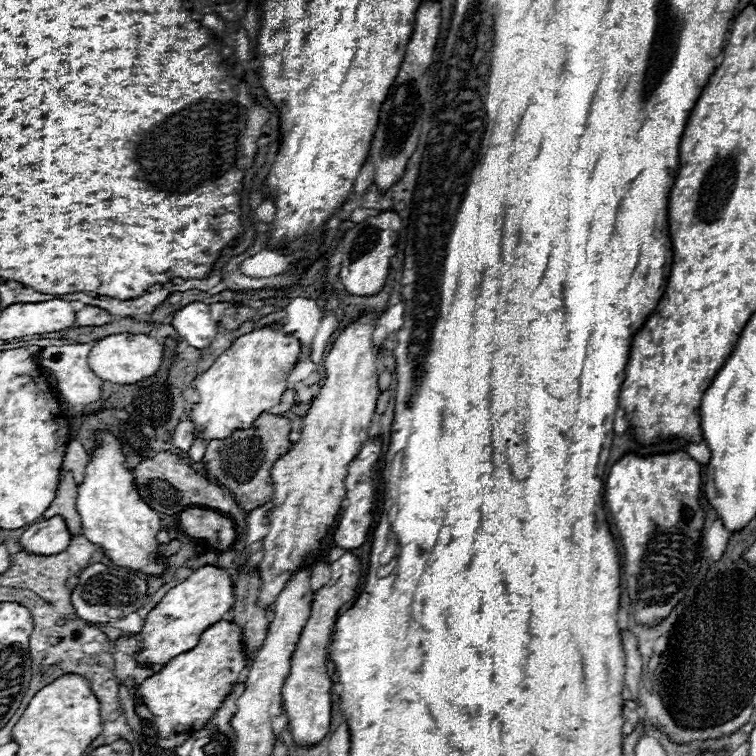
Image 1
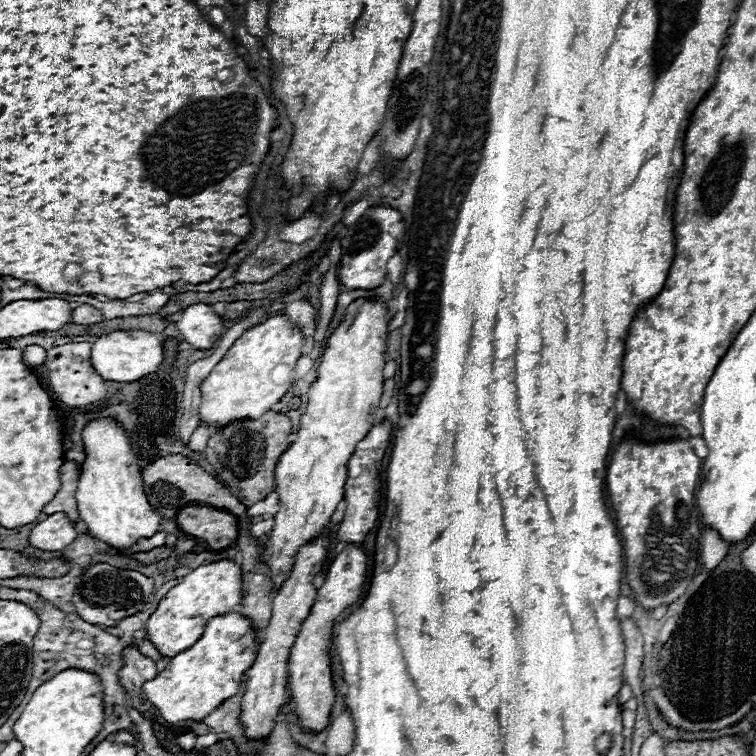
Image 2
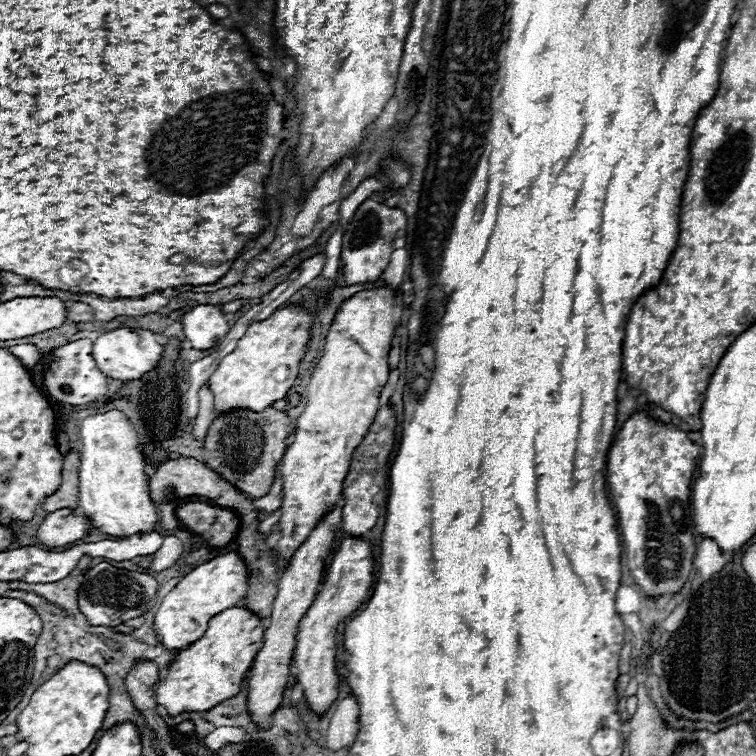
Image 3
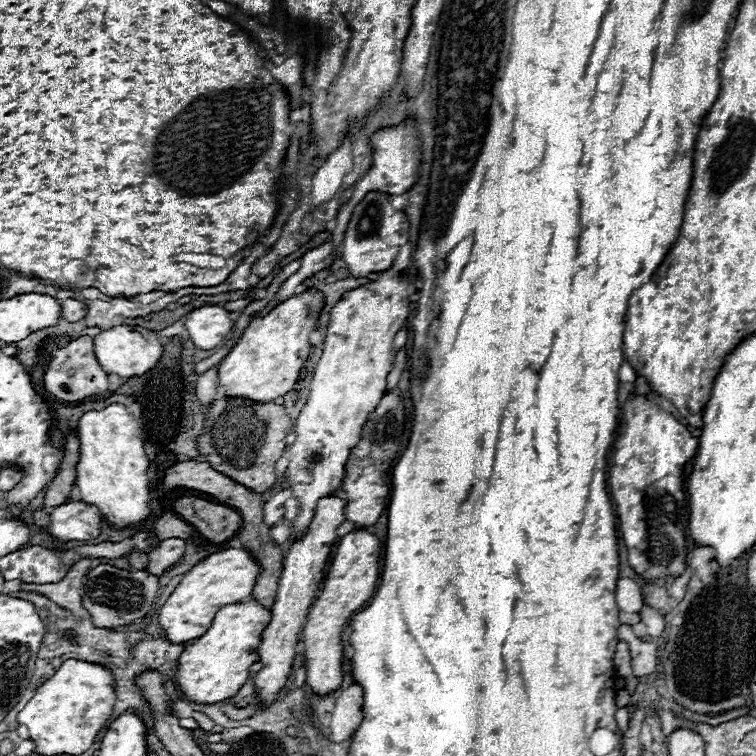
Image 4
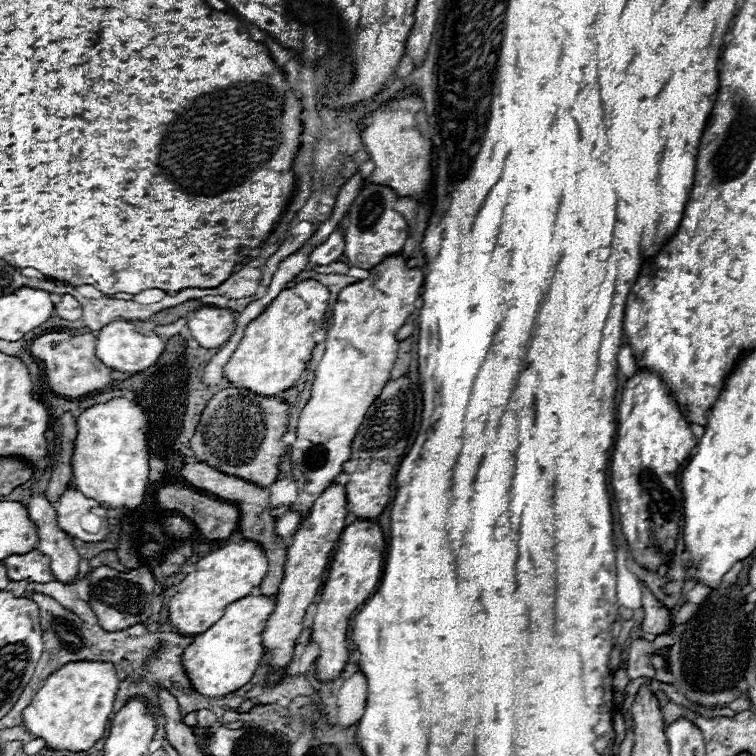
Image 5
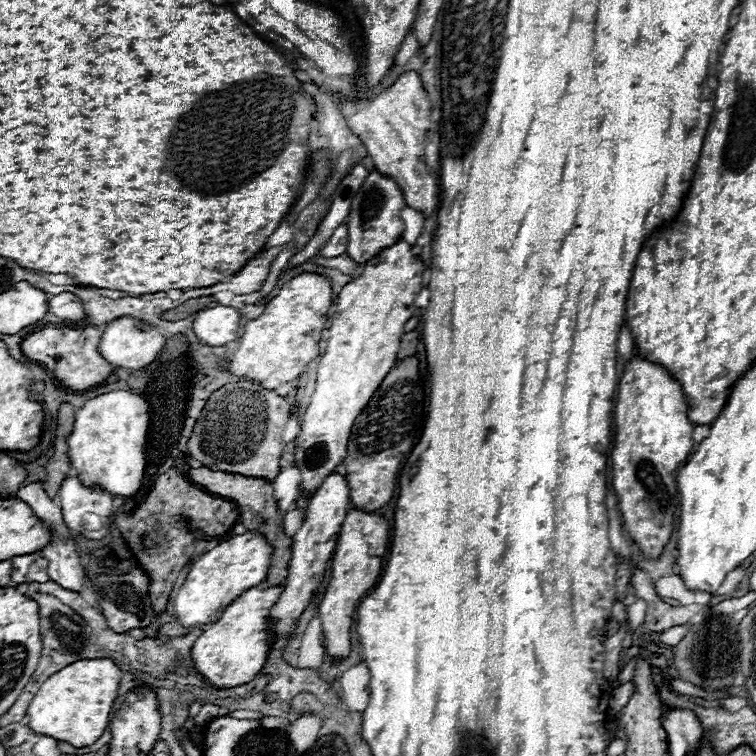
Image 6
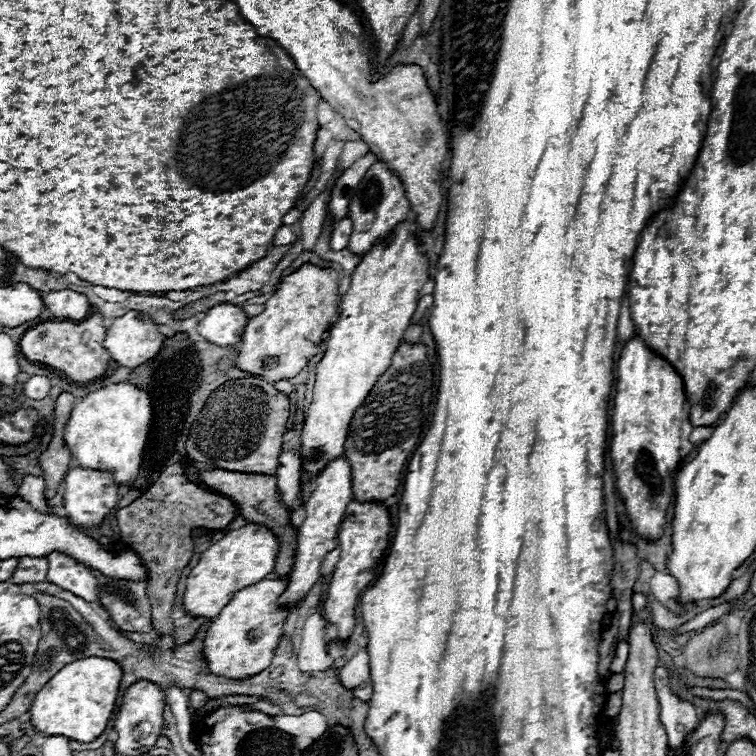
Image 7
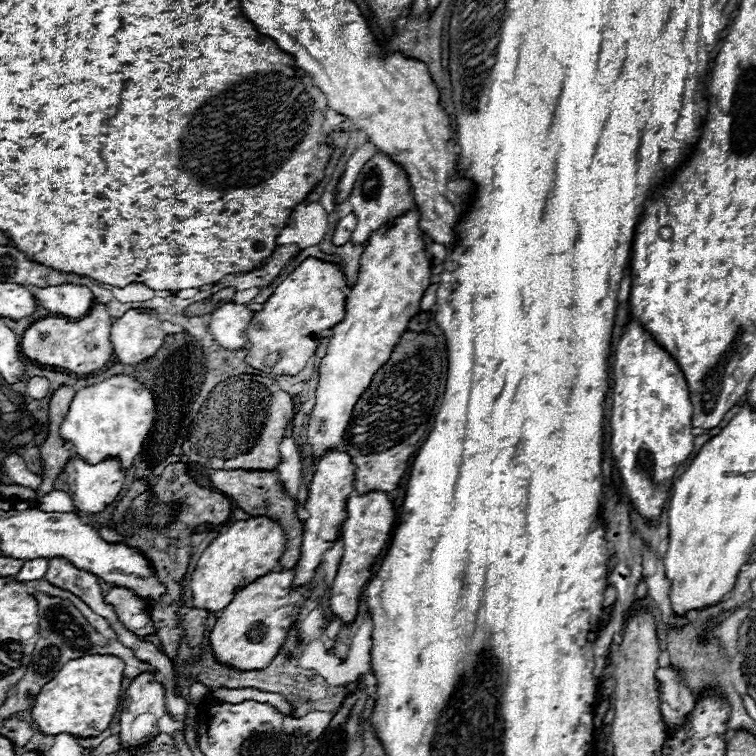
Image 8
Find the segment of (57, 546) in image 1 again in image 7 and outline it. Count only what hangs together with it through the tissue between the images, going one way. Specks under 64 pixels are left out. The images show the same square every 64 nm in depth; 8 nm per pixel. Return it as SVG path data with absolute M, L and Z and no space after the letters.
M80 466L72 468L64 478L64 514L76 528L92 532L94 528L102 526L102 520L108 516L110 510L118 504L118 488L112 482L112 476L108 472L98 470L82 470Z

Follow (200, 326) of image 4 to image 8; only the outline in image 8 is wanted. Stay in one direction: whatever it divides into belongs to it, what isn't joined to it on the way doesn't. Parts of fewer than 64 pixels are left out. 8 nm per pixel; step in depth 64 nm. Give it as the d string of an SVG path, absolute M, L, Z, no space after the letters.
M228 302L208 316L208 332L222 348L240 350L248 342L246 328L252 316L254 312L250 312L246 306Z

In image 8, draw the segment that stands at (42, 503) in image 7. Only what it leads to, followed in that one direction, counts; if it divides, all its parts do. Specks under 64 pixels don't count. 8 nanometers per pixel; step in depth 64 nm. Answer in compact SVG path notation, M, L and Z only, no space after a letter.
M10 454L6 460L4 460L4 472L10 476L10 480L14 484L20 484L24 488L32 488L32 490L38 490L40 484L42 484L42 478L28 472L26 470L26 464L24 460L18 456L18 454Z

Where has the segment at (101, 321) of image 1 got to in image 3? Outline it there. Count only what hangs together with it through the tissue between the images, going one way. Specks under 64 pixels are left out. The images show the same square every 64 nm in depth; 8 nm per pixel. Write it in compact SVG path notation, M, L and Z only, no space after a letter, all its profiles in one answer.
M68 302L68 320L72 322L92 322L94 310L82 302Z

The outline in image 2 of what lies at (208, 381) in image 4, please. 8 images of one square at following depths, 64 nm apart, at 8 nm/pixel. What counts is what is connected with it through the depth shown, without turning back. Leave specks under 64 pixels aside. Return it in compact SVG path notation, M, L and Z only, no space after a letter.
M198 426L198 428L194 430L194 434L192 434L192 438L190 438L188 448L190 448L192 452L202 452L202 450L206 448L206 442L208 442L210 436L212 436L212 430L210 430L210 428Z

